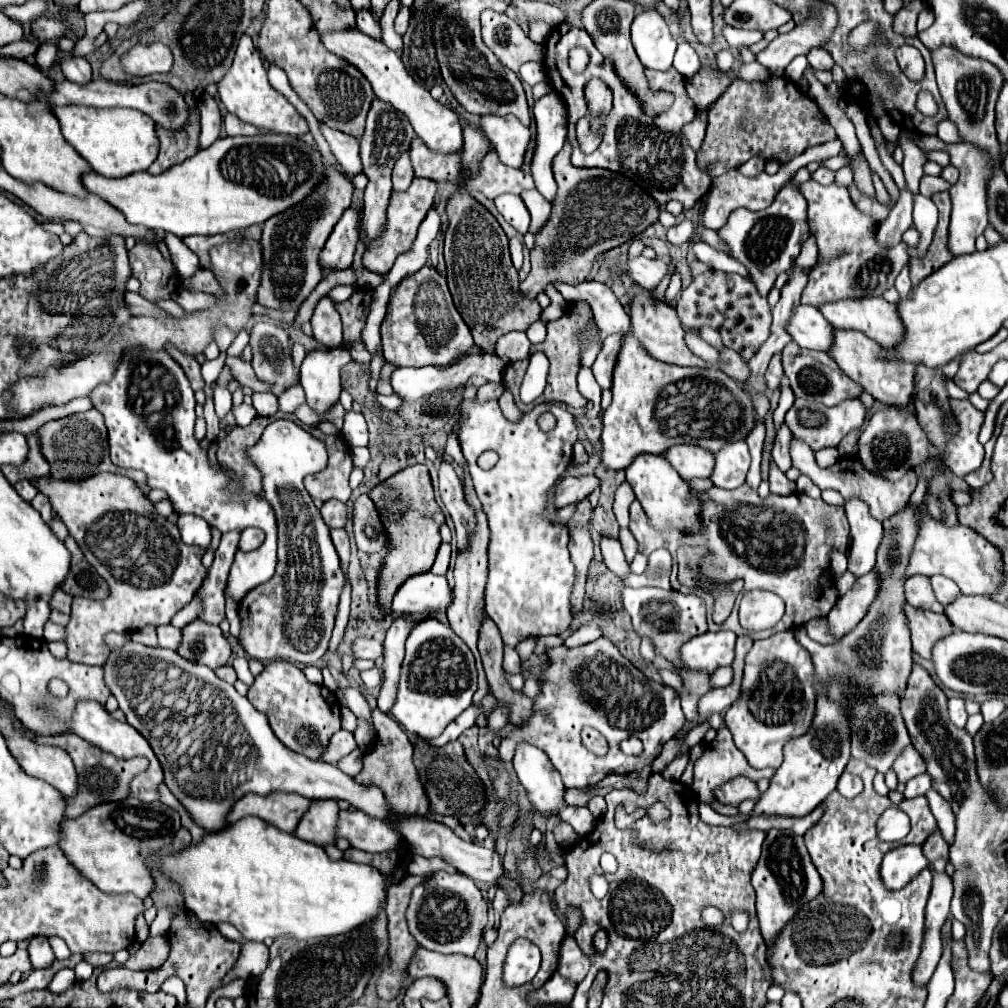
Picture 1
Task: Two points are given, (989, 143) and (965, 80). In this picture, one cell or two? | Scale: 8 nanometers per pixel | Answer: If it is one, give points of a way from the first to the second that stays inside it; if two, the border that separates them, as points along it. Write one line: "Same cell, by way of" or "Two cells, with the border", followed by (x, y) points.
Same cell, by way of (972, 113)

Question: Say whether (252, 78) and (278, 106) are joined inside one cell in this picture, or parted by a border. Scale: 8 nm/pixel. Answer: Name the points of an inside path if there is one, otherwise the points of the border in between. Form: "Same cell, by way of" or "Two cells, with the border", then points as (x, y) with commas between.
Same cell, by way of (267, 91)

